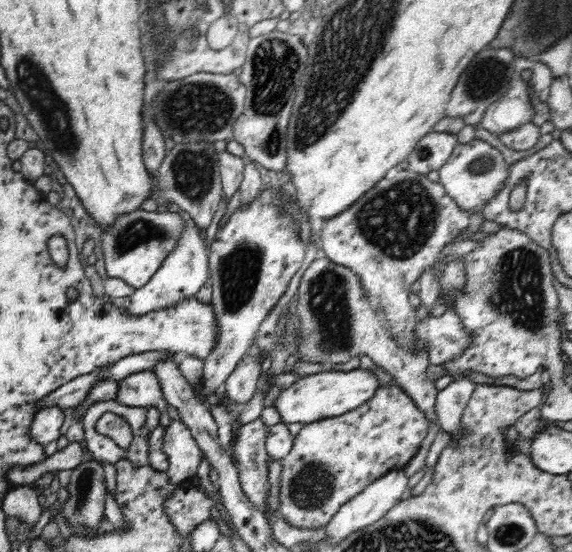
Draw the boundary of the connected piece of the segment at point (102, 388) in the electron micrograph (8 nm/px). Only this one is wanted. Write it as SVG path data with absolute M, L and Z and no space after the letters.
M113 364L97 366L97 369L93 372L95 376L101 376L87 391L85 399L79 402L77 407L73 407L73 415L71 417L74 421L79 422L85 416L85 413L96 403L101 403L101 401L114 400L115 395L117 395L117 383L111 377L104 377L102 375L107 372Z

